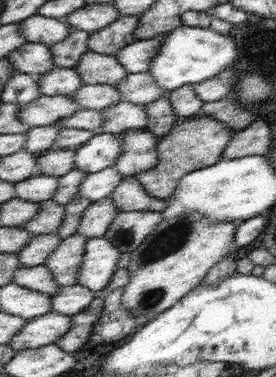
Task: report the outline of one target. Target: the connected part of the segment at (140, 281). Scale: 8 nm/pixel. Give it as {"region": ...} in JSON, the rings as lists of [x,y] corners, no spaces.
{"region":[[[181,213],[177,217],[161,221],[157,228],[135,250],[131,250],[129,264],[125,266],[125,269],[129,271],[129,280],[123,287],[125,289],[123,303],[124,307],[132,311],[135,318],[138,319],[139,328],[153,321],[159,314],[171,309],[185,294],[195,290],[204,282],[209,269],[237,248],[235,230],[237,230],[238,224],[241,224],[241,221],[217,221],[217,223],[213,223],[203,213]]]}

